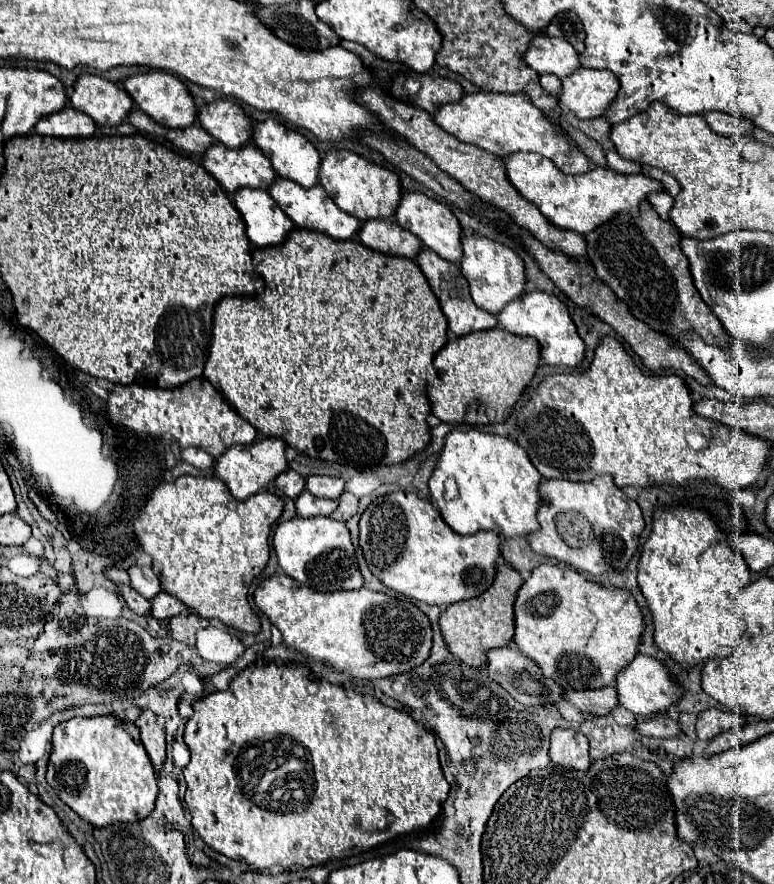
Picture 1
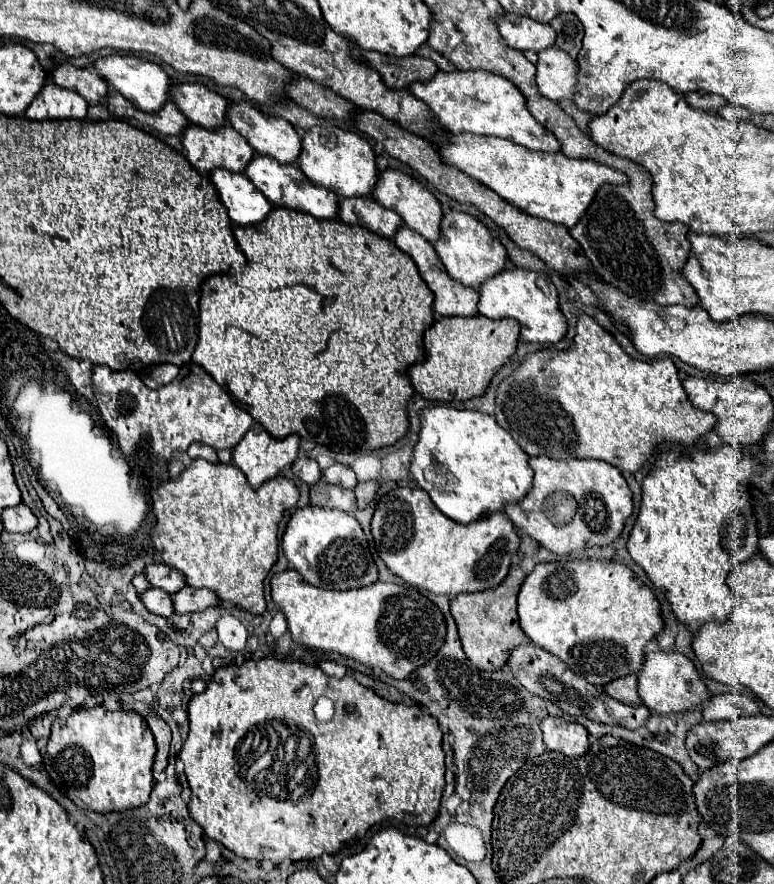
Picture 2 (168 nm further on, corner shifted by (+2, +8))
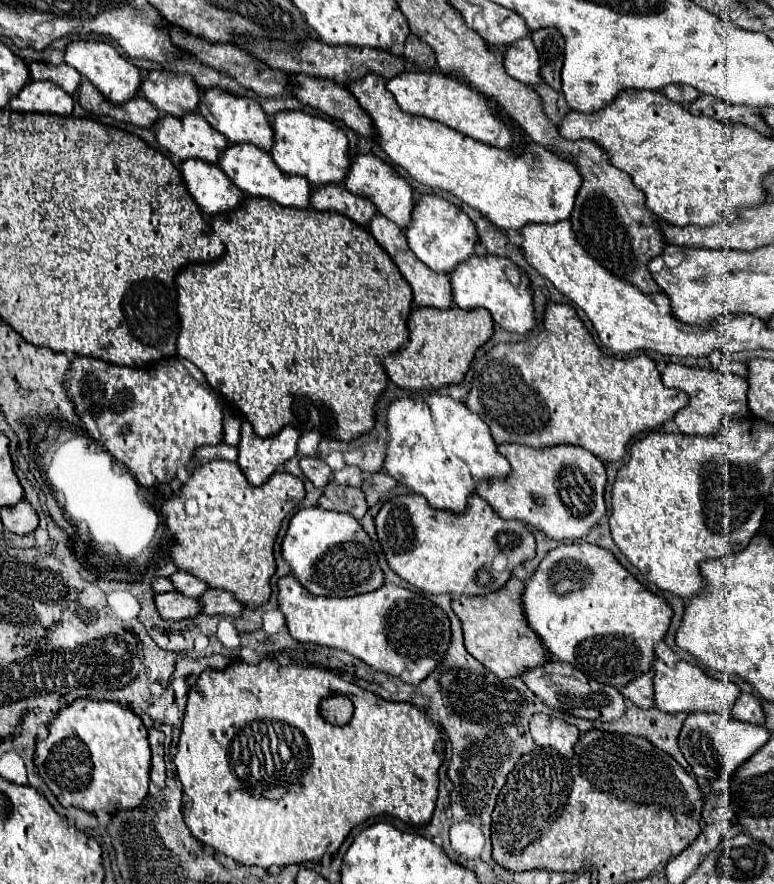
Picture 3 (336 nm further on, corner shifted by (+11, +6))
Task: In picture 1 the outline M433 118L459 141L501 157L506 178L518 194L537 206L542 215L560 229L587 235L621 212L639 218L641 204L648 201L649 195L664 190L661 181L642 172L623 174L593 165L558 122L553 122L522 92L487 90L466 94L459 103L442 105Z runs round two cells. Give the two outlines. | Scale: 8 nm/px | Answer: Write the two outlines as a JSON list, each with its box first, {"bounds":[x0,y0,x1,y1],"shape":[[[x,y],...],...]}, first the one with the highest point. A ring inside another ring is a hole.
[{"bounds":[433,91,593,174],"shape":[[[480,91],[466,94],[459,103],[448,103],[433,116],[435,123],[459,141],[479,147],[486,153],[504,158],[514,153],[538,153],[553,161],[565,174],[586,173],[593,166],[589,157],[571,140],[568,133],[535,107],[522,92]]]},{"bounds":[502,153,664,235],"shape":[[[514,153],[502,158],[502,162],[505,163],[506,178],[522,198],[537,206],[553,226],[582,235],[595,231],[597,226],[614,219],[621,212],[639,218],[641,204],[648,201],[649,195],[664,190],[661,181],[655,181],[642,172],[623,174],[593,165],[591,171],[580,175],[565,174],[553,161],[538,153]]]}]

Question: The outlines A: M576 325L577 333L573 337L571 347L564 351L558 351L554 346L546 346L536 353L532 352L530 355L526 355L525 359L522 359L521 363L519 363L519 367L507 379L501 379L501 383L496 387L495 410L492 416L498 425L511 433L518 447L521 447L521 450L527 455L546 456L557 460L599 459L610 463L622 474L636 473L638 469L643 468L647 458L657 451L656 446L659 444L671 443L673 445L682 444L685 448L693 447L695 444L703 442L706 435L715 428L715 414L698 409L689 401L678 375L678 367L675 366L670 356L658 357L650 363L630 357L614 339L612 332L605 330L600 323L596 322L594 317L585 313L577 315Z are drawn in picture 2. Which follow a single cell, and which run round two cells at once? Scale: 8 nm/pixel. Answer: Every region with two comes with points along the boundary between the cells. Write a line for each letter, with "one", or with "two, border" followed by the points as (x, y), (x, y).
A: one

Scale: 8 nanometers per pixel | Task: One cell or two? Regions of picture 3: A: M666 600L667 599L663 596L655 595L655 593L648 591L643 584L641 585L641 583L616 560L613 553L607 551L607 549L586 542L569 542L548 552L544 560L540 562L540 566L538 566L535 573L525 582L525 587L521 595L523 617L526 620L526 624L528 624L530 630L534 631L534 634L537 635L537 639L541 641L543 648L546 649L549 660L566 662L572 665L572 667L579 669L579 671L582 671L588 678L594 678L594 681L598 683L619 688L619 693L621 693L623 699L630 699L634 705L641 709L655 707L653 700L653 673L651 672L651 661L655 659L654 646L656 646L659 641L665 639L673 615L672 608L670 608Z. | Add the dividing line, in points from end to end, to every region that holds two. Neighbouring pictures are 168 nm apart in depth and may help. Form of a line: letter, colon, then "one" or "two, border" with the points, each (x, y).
A: two, border (650, 672), (635, 676), (619, 688)

